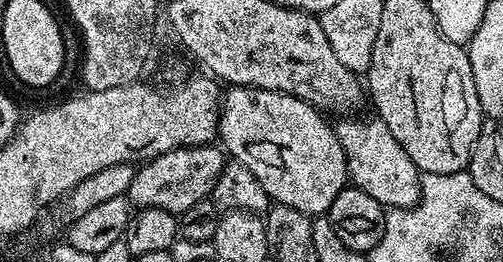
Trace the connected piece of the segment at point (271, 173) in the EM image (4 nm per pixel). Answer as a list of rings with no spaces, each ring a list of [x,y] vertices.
[[[230,86],[222,99],[218,138],[225,153],[233,161],[244,164],[244,168],[248,168],[252,176],[264,184],[264,192],[268,192],[268,196],[277,205],[296,208],[296,212],[311,216],[322,216],[329,211],[332,200],[336,200],[339,192],[348,185],[344,150],[340,148],[334,126],[325,120],[327,121],[316,107],[309,106],[291,94],[255,86]]]

